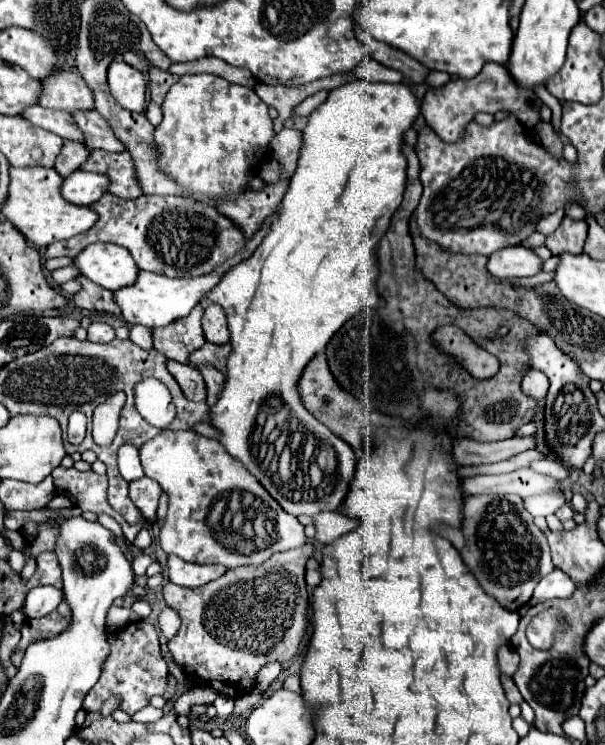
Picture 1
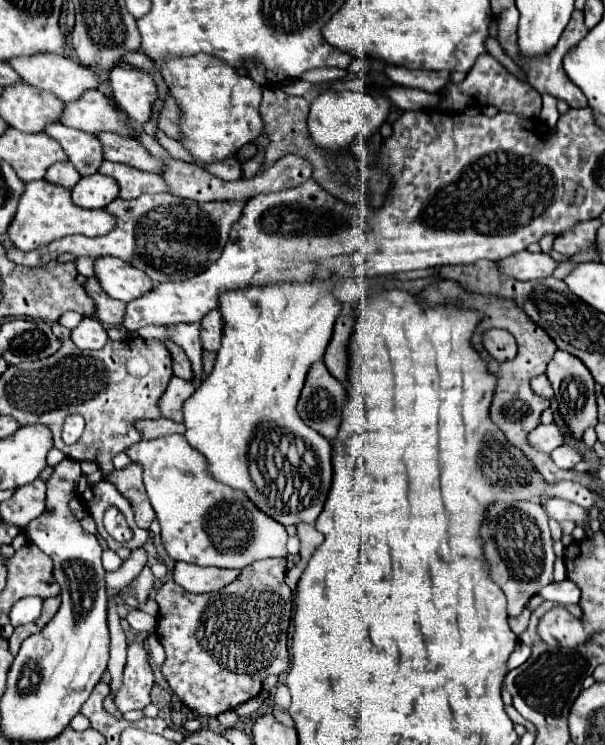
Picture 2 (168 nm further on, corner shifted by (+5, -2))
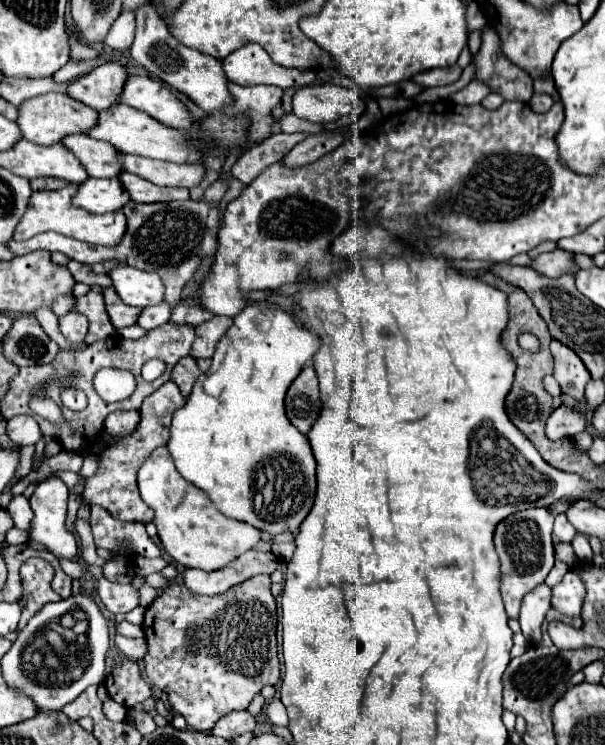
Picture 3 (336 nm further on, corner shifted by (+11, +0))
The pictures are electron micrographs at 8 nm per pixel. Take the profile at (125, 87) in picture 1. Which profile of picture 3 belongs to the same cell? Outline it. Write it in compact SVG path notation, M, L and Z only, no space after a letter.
M128 76L120 92L120 102L146 112L170 128L186 130L192 124L188 110L170 92L170 88L164 82L148 76Z

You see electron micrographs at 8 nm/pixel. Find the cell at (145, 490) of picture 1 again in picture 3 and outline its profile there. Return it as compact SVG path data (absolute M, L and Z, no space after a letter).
M170 380L164 386L160 386L152 396L148 396L140 408L140 424L130 436L120 436L120 440L112 446L108 446L100 454L100 470L86 480L84 488L84 502L86 504L98 504L106 508L114 518L126 520L126 522L142 522L148 524L154 518L154 512L144 504L144 500L138 494L136 486L136 472L146 462L146 458L152 454L154 448L162 446L170 438L170 420L172 412L180 408L186 402L180 388Z

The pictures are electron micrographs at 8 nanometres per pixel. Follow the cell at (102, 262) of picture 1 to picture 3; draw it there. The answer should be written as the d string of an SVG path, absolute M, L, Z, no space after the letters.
M116 266L108 272L112 278L112 286L120 300L128 306L152 306L164 298L164 286L158 274L136 270L132 266Z

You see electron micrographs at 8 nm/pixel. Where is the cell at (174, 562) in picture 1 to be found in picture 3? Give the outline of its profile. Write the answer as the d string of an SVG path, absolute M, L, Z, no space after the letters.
M250 550L250 552L244 552L240 558L232 560L228 566L214 570L214 572L184 568L182 578L184 578L184 586L188 590L192 590L194 594L212 596L212 594L226 592L228 588L248 580L250 576L272 574L280 566L282 566L282 562L272 552Z

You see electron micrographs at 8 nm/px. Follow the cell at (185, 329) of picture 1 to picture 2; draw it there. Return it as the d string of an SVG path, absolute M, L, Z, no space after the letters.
M166 342L166 346L168 346L168 350L170 350L172 358L174 358L174 376L192 382L194 370L192 370L192 364L190 364L188 356L184 354L184 350L180 346L174 346L172 342Z

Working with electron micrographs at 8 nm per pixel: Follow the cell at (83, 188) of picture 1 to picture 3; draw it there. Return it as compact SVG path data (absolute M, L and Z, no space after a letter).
M88 178L84 184L78 184L72 204L92 214L106 214L122 208L128 200L128 192L118 178Z

